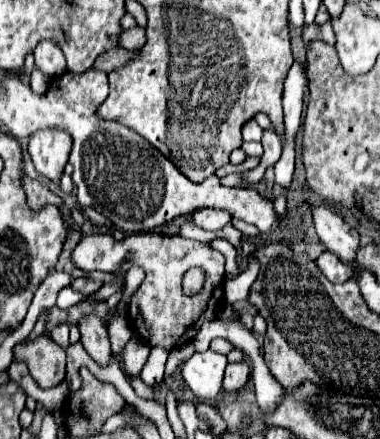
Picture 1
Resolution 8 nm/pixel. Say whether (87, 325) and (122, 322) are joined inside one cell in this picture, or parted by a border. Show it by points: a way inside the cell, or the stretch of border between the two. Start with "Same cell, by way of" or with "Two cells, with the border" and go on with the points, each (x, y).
Two cells, with the border (106, 323), (105, 328), (107, 329), (109, 335), (109, 340), (111, 343), (111, 352), (113, 353), (114, 357)

